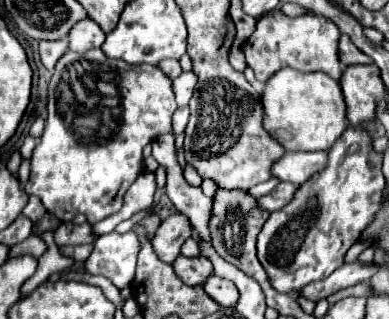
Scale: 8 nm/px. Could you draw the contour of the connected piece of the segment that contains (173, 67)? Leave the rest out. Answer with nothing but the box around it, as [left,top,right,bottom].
[158,60,182,80]

